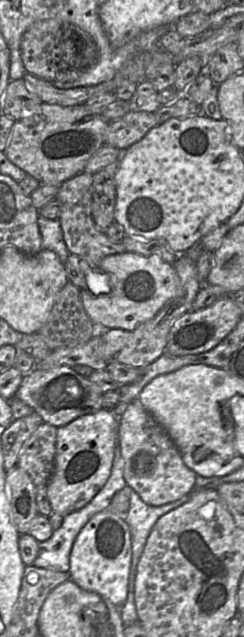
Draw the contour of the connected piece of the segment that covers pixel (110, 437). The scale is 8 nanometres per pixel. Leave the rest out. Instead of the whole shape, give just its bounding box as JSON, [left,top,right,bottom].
[47,408,118,517]

